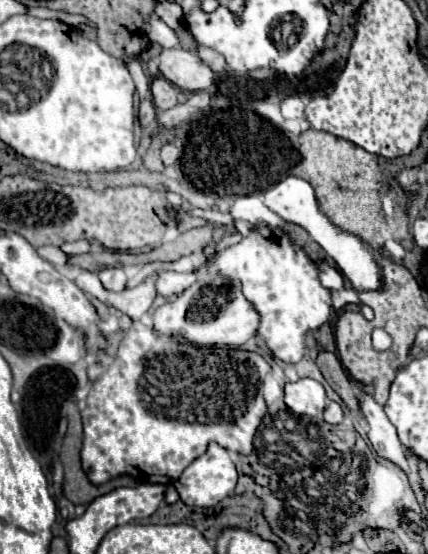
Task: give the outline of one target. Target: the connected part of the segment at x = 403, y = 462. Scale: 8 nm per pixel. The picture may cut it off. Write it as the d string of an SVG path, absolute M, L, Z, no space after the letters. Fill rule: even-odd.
M359 392L357 394L361 400L361 412L369 424L369 440L377 452L377 456L397 464L407 476L411 474L409 464L407 464L407 456L403 452L403 444L397 438L395 426L389 422L389 418L385 416L383 408L373 400L373 396Z

